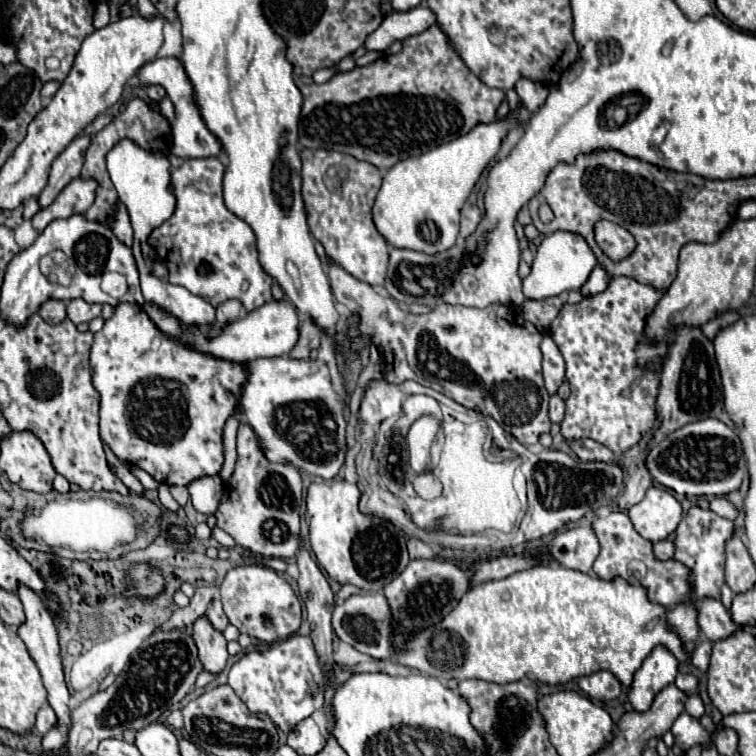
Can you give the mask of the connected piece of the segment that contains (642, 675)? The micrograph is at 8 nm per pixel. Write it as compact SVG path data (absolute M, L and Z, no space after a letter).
M655 647L635 673L635 679L627 691L633 709L647 711L655 695L663 687L673 683L677 673L679 673L679 661L665 647Z

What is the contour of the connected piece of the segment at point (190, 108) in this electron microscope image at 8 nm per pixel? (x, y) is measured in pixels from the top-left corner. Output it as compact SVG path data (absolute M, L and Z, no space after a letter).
M165 57L165 59L155 59L147 63L145 67L139 69L139 86L160 85L165 87L167 97L175 105L175 121L171 124L171 153L183 159L189 157L217 157L223 147L211 131L207 131L207 125L203 123L203 117L199 115L199 107L195 107L195 95L191 81L187 79L187 73L183 71L183 63L177 57Z

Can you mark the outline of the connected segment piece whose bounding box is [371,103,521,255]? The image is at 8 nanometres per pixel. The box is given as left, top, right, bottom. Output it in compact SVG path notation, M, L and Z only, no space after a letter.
M521 103L503 119L477 123L467 135L393 165L383 177L383 185L371 211L375 229L389 245L399 249L413 249L427 255L451 249L459 233L459 211L463 203L473 191L483 169L497 155L501 141L511 129L519 127L519 123Z

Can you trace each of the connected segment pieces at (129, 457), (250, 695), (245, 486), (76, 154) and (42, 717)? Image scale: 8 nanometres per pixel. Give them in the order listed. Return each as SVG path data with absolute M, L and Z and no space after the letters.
M121 303L121 305L117 305L113 317L109 321L105 321L105 325L103 325L103 329L99 333L95 333L95 341L93 341L93 347L91 347L91 381L93 381L95 391L99 393L99 419L101 419L99 421L99 433L101 433L101 441L107 443L109 449L121 461L127 461L131 465L139 465L155 481L167 483L167 485L189 485L191 481L195 481L199 477L217 475L221 471L221 465L223 465L223 441L221 441L223 425L225 425L227 417L239 405L239 393L241 393L241 385L245 383L245 379L247 379L247 371L239 363L225 361L225 359L215 359L213 355L187 349L187 347L177 345L171 339L167 339L155 327L155 323L149 319L149 315L143 311L143 307L139 307L137 303Z
M301 635L273 643L267 651L249 651L229 671L229 685L241 701L251 711L269 715L283 733L289 733L299 721L323 707L325 681L329 681L329 677L319 665L313 641Z
M241 427L237 431L237 463L231 479L225 483L225 493L215 511L217 527L229 533L237 545L263 557L295 557L299 549L299 511L301 511L301 475L293 465L279 465L265 459L253 429Z
M79 135L75 137L53 161L51 165L51 175L45 185L45 189L39 195L39 205L47 207L53 203L53 199L59 195L59 191L71 183L73 179L79 177L81 165L83 165L83 155L91 143L91 135Z
M43 705L41 711L37 713L37 723L35 723L35 729L45 735L47 731L51 731L51 727L55 727L55 711L49 707L49 705Z

